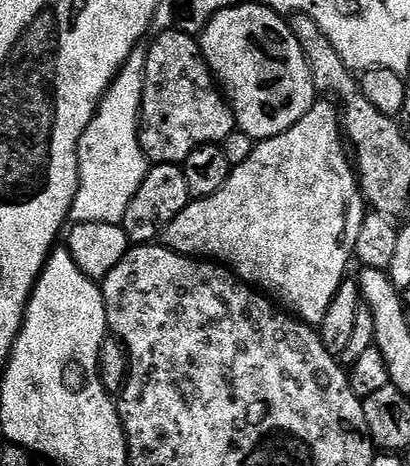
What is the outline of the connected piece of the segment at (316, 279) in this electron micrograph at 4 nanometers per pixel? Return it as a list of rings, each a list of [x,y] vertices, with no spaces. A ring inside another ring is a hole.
[[[318,100],[307,111],[307,115],[303,115],[303,119],[299,119],[299,123],[295,123],[295,127],[283,131],[283,135],[278,137],[256,142],[251,155],[247,155],[247,159],[243,159],[243,163],[230,168],[227,183],[223,183],[223,187],[219,187],[219,191],[215,191],[215,195],[190,200],[187,208],[179,211],[179,215],[175,215],[175,219],[165,228],[163,234],[165,248],[170,249],[173,253],[179,253],[183,257],[208,259],[210,262],[220,263],[226,270],[231,271],[232,276],[238,282],[268,295],[278,306],[288,310],[296,320],[303,321],[310,327],[321,326],[323,315],[327,315],[327,307],[331,307],[331,299],[335,295],[335,291],[339,291],[341,282],[346,280],[347,273],[345,273],[345,268],[348,267],[349,261],[351,265],[355,239],[359,239],[357,227],[363,217],[363,212],[361,213],[363,198],[350,160],[348,163],[345,159],[345,151],[341,147],[341,141],[343,145],[342,133],[342,123],[339,118],[338,108],[330,100]]]

